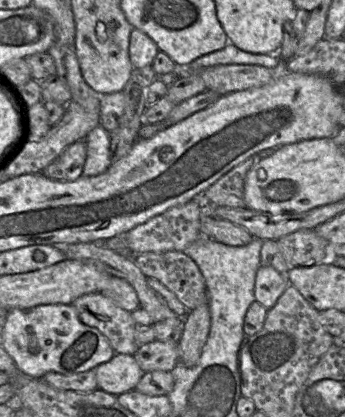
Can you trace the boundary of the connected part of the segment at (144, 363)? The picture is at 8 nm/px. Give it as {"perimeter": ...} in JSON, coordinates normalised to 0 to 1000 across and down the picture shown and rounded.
{"perimeter":[[[446,815],[403,830],[386,854],[414,892],[496,892],[519,868],[516,823]]]}

